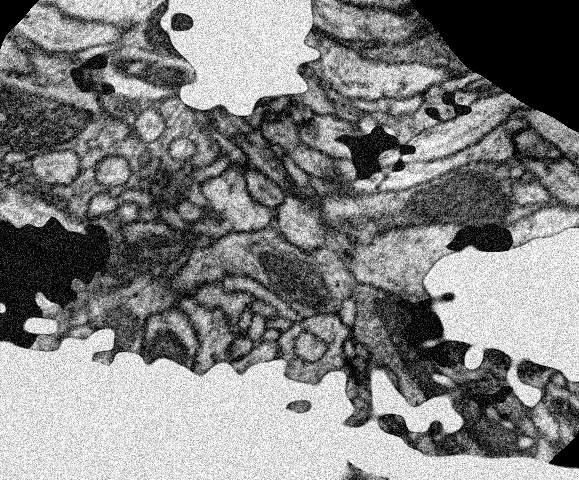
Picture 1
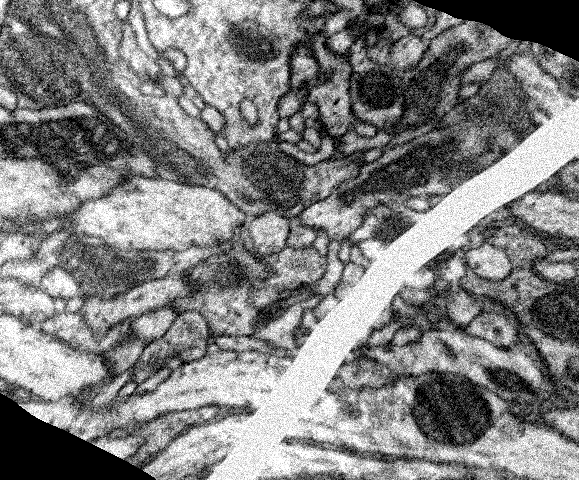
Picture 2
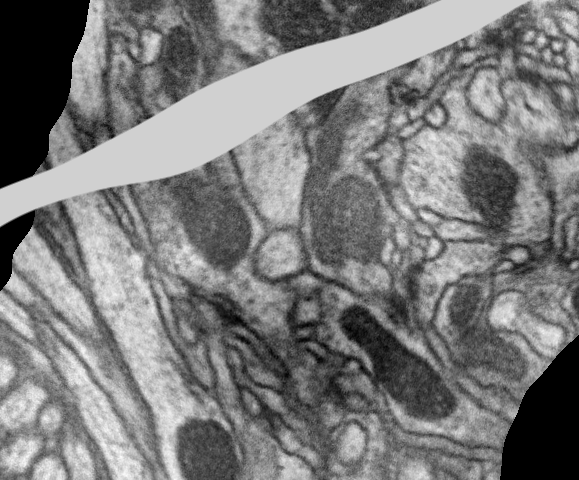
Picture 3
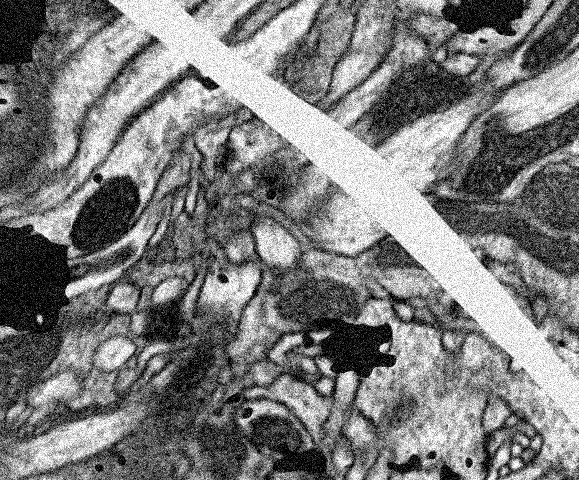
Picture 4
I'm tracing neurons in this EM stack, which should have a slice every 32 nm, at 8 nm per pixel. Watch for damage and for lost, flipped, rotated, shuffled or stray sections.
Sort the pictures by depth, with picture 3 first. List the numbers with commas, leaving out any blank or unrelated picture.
3, 2, 4, 1

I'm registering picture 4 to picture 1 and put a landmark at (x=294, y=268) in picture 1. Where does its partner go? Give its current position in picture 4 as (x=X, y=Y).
(x=306, y=294)

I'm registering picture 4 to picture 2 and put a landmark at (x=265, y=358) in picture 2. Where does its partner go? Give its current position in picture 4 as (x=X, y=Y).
(x=208, y=119)

